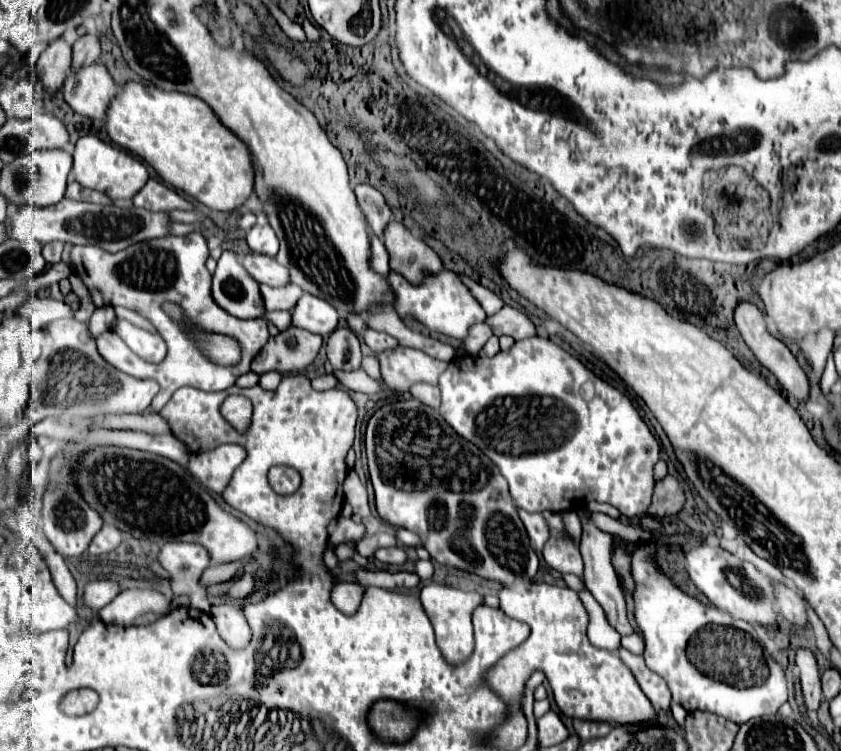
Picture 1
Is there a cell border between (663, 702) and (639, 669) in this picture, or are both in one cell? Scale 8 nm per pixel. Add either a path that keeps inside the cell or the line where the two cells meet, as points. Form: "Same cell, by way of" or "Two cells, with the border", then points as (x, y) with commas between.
Same cell, by way of (646, 686)

